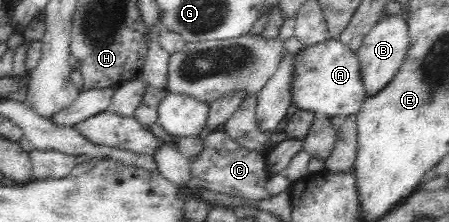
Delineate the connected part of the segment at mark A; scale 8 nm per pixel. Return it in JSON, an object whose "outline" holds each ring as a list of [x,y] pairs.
{"outline":[[[329,39],[307,46],[297,51],[299,63],[296,80],[293,82],[293,102],[299,109],[323,112],[327,116],[356,115],[365,99],[365,83],[361,71],[359,56],[356,51],[343,44],[341,40]]]}

